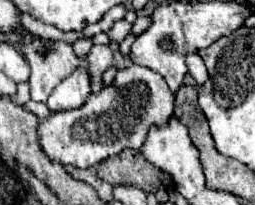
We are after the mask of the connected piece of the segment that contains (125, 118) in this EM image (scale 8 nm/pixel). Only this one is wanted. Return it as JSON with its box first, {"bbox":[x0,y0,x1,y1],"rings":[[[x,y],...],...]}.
{"bbox":[39,65,175,169],"rings":[[[141,65],[121,69],[115,83],[91,95],[81,109],[51,113],[43,119],[39,125],[41,149],[61,165],[75,165],[77,169],[99,165],[125,147],[141,149],[149,127],[165,125],[173,115],[173,101],[175,97],[159,73]]]}

